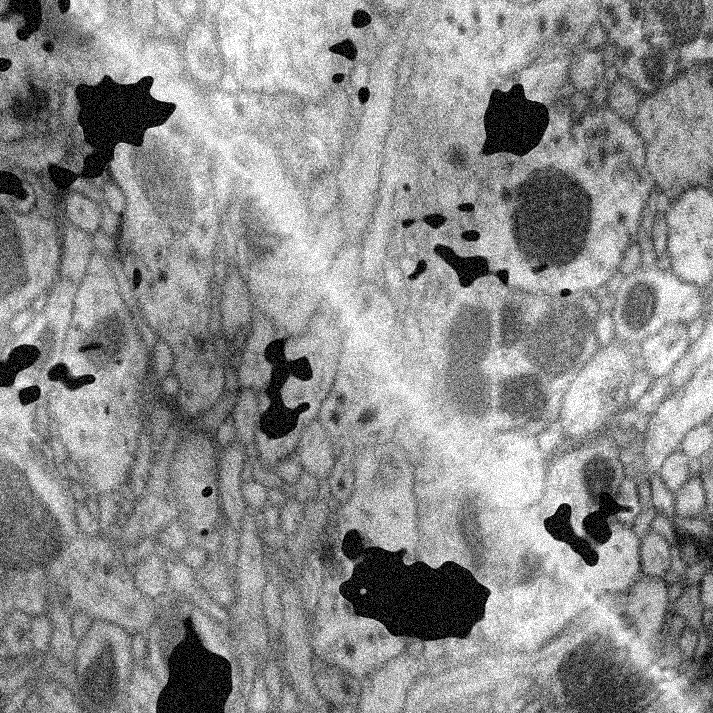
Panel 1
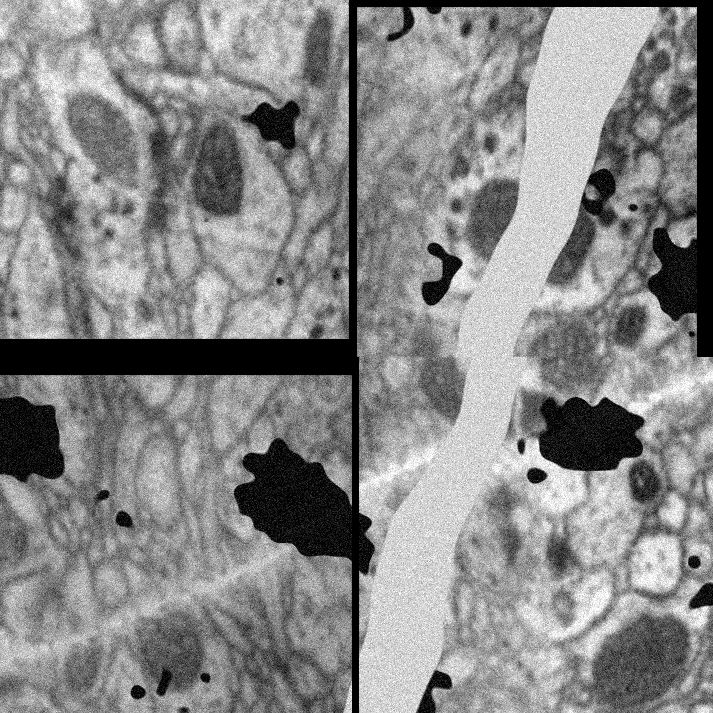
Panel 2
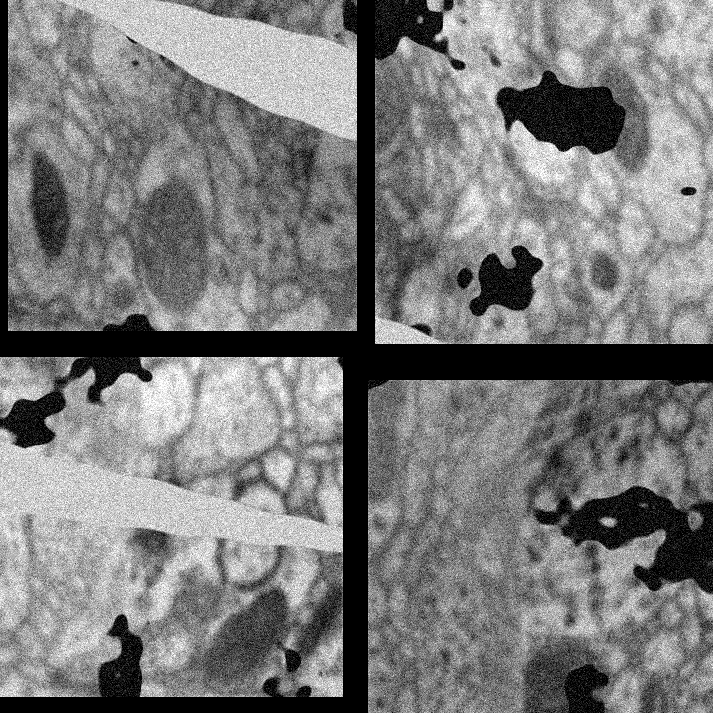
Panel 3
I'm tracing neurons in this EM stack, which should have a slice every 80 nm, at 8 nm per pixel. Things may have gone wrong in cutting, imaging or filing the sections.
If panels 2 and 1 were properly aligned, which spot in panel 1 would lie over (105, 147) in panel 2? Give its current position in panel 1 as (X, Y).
(159, 181)

